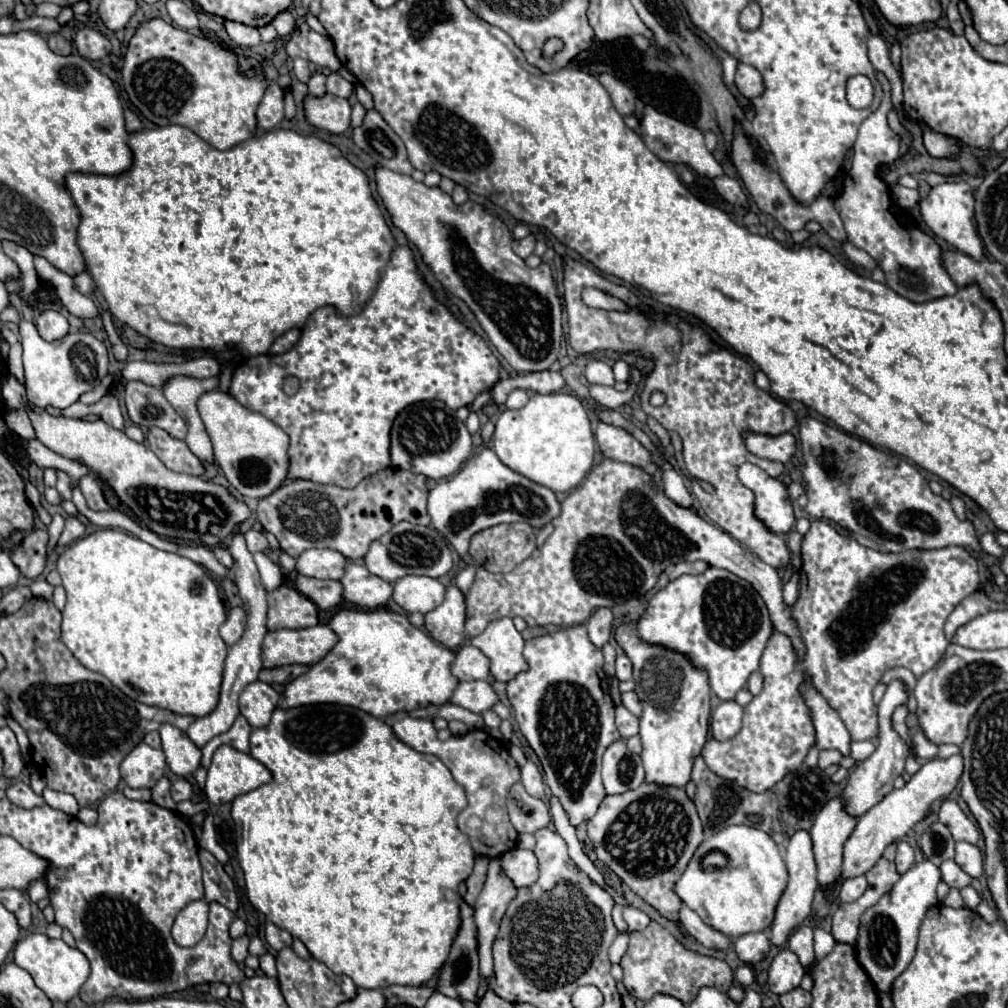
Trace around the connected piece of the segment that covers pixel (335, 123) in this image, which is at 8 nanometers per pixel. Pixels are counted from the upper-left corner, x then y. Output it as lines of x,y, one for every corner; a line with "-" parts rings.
335,95
323,97
307,97
305,99
305,115
307,121
319,129
341,135
351,127
351,105
347,99

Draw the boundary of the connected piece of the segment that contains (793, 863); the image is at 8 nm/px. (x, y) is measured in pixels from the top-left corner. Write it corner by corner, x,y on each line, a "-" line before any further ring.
797,831
789,839
789,845
785,849
785,863
787,863
787,871
789,871
789,883
777,903
775,919
769,929
769,933
771,933
769,941
773,947
783,947
787,943
793,927
799,927
805,921
805,917
811,913
811,903
813,903
815,889
817,889
817,867
815,867
815,859
813,859
811,835
807,831

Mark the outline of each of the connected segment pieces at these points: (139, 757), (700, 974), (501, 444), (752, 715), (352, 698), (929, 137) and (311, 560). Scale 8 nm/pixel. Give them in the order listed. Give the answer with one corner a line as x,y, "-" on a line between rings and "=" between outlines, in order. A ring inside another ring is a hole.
139,743
121,763
121,779
127,787
153,787
165,773
165,755
161,749
153,749
=
651,923
643,931
629,933
629,947
621,959
623,985
639,1001
651,1001
655,995
671,995
683,1005
689,1005
701,987
715,987
725,993
733,985
733,969
715,957
699,955
679,943
667,929
659,923
=
567,393
533,395
521,409
505,409
495,421
493,451
513,471
555,493
575,489
593,467
595,439
581,401
=
813,519
811,521
811,527
807,531
807,535
803,537
803,545
801,545
801,557
803,557
803,567
801,567
801,573
799,573
799,583
801,583
801,591
799,591
799,599
797,603
791,607
791,617
793,621
797,623
799,631
801,631
801,639
805,643
805,653
799,655
791,643
791,639
779,631
775,631
771,637
769,637
769,643
767,643
767,649
763,651
763,657
761,657
761,675
765,673
765,685
763,685
763,691
759,695
753,697
753,701
745,707
745,717
743,717
743,727
741,731
733,737
733,739
727,739
727,741
715,741
713,737
705,743
703,747
703,753
701,757
705,759
707,767
723,777
723,779
729,779
729,781
735,781
739,787
745,787
747,791
753,791
753,793
763,793
767,789
771,789
775,783
779,783
787,773
795,771
801,767
801,763
805,761
805,755
809,751
809,747
812,747
815,742
815,730
811,718
811,713
805,705
805,697
801,695
801,685
805,681
809,681
825,699
827,703
839,713
839,717
843,719
843,723
847,725
849,733
851,733
851,739
853,741
865,741
865,739
873,739
877,737
877,705
873,703
871,699
871,693
873,693
873,687
879,683
883,671
887,669
893,669
893,667
907,667
907,669
913,669
913,675
915,677
921,677
923,673
927,673
929,669
935,667
935,663
943,657
949,641
943,633
943,625
949,617
949,613
955,609
955,605
959,605
959,601
963,601
963,597
971,595
973,591
979,589
979,565
977,565
977,559
965,551
963,547
943,547
943,549
911,549
911,551
903,551
903,553
881,553
881,551
875,551
875,549
867,549
863,545
859,545
853,537
845,537
841,535
835,527
831,527
829,523
821,521
821,519
=
341,609
333,615
329,627
339,637
337,645
323,661
283,687
279,709
337,703
357,707
373,717
387,717
397,711
449,703
449,697
459,681
489,677
489,659
479,649
465,643
453,653
451,649
431,639
423,629
413,627
405,615
395,611
-
339,659
347,661
347,665
339,665
341,669
337,671
335,661
=
925,129
923,139
925,139
927,151
933,157
953,157
953,155
959,153
959,147
957,147
957,143
955,143
953,137
947,137
947,135
935,133
931,129
=
307,549
297,557
295,571
315,579
341,579
345,557
331,549

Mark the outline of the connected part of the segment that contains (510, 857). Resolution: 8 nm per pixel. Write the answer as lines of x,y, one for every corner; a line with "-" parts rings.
515,847
503,853
503,857
499,857
499,863
503,873
511,879
517,889
533,885
537,881
537,857
533,855
533,851

